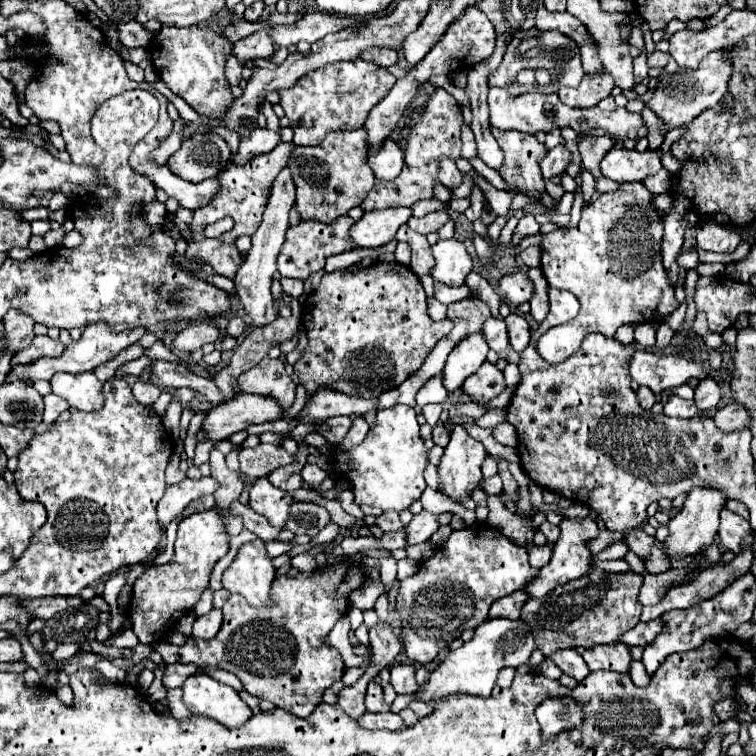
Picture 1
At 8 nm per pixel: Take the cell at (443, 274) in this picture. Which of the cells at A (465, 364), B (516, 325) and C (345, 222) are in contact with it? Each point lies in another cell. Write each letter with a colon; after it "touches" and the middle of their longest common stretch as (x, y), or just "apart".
A: apart
B: apart
C: apart

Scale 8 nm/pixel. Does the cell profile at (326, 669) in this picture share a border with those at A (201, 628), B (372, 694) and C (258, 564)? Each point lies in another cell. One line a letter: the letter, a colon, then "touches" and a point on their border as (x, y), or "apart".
A: touches (220, 625)
B: apart
C: touches (258, 607)

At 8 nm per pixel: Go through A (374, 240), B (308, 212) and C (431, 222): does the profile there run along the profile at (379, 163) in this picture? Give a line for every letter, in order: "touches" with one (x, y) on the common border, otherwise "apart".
A: apart
B: touches (370, 167)
C: apart

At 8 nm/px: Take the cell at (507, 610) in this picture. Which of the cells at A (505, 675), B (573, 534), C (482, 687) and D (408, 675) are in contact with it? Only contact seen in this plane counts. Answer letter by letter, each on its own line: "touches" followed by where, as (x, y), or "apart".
A: apart
B: touches (525, 593)
C: touches (503, 618)
D: apart

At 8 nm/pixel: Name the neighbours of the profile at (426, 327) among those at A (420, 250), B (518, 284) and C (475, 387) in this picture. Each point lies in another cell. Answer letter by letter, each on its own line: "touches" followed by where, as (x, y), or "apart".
A: touches (413, 272)
B: apart
C: apart

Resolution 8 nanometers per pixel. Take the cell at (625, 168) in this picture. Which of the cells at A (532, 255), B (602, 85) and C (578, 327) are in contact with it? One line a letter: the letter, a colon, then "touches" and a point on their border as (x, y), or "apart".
A: apart
B: apart
C: touches (631, 182)

